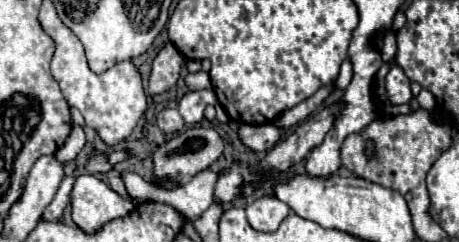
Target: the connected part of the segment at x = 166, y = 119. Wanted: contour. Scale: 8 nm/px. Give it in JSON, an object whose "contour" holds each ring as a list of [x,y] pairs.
{"contour":[[[164,108],[158,116],[156,116],[156,124],[164,130],[164,132],[178,132],[184,128],[184,118],[180,116],[180,112],[176,108]]]}

